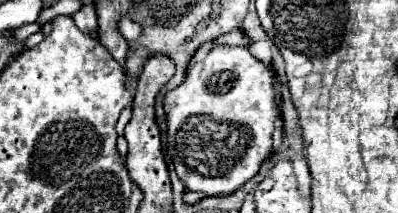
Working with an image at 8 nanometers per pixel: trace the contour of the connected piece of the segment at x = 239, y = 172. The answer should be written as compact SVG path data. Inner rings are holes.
M212 47L202 61L190 61L186 79L162 99L166 115L166 151L176 175L188 191L208 197L226 195L252 179L262 161L272 153L272 131L276 119L272 69L250 55L248 47Z

